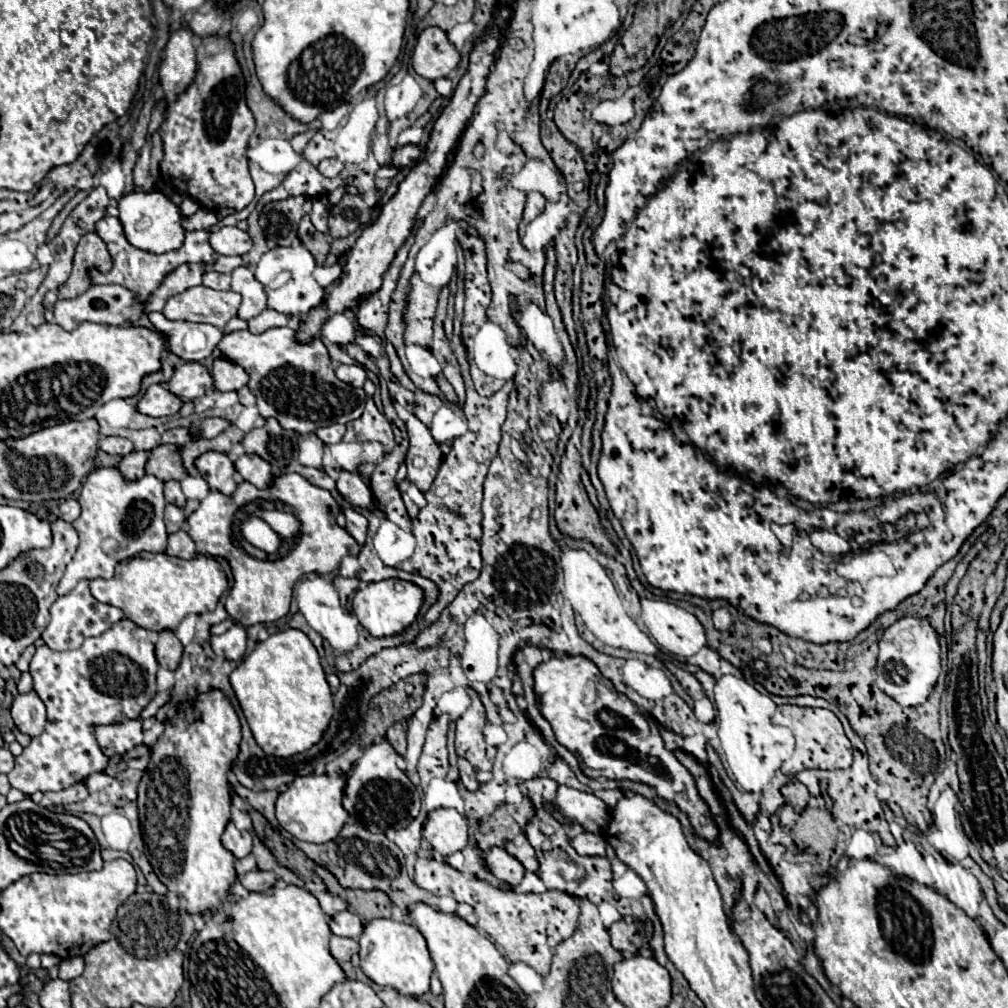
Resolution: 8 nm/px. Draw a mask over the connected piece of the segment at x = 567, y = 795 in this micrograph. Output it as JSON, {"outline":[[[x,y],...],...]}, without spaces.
{"outline":[[[558,786],[554,804],[584,830],[594,834],[604,834],[610,822],[610,808],[594,794],[580,792],[568,786]]]}

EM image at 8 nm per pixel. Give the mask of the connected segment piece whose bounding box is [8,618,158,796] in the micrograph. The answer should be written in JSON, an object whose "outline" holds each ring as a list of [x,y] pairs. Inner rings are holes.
{"outline":[[[120,620],[98,638],[86,638],[76,650],[56,652],[48,646],[36,648],[30,662],[34,690],[48,706],[44,732],[24,748],[16,758],[8,780],[24,794],[36,790],[62,790],[94,772],[106,768],[108,758],[96,742],[96,726],[120,724],[134,720],[156,696],[156,634],[136,626],[130,620]]]}

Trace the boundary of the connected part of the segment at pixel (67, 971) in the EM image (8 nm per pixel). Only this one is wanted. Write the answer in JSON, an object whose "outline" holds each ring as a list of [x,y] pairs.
{"outline":[[[66,958],[60,962],[60,978],[69,982],[76,978],[84,970],[84,960],[82,958]]]}

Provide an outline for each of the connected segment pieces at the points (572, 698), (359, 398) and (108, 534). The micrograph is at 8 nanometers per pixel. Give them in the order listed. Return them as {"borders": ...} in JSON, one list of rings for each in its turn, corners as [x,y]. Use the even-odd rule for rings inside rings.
{"borders":[[[[552,656],[534,668],[534,692],[538,696],[540,714],[550,722],[556,740],[572,754],[580,756],[584,772],[600,770],[610,780],[638,780],[656,788],[658,796],[676,802],[688,814],[694,832],[716,842],[718,830],[710,820],[706,802],[700,798],[692,774],[664,748],[658,726],[640,714],[638,706],[624,694],[616,692],[612,682],[600,674],[596,664],[584,656]]],[[[288,326],[272,328],[264,334],[238,330],[224,334],[218,342],[218,350],[226,360],[242,366],[248,372],[248,388],[256,396],[258,412],[264,418],[276,418],[286,430],[306,434],[320,426],[352,422],[364,412],[364,404],[368,400],[364,390],[352,388],[336,378],[328,350],[320,338],[316,338],[312,344],[300,344],[294,338],[294,330]]],[[[96,468],[88,474],[78,498],[82,514],[72,522],[80,536],[80,546],[58,584],[60,596],[68,594],[82,578],[112,578],[114,568],[120,560],[130,558],[142,550],[166,550],[168,532],[162,520],[162,512],[166,506],[162,488],[164,484],[154,476],[144,476],[136,482],[128,482],[118,468]]]]}

